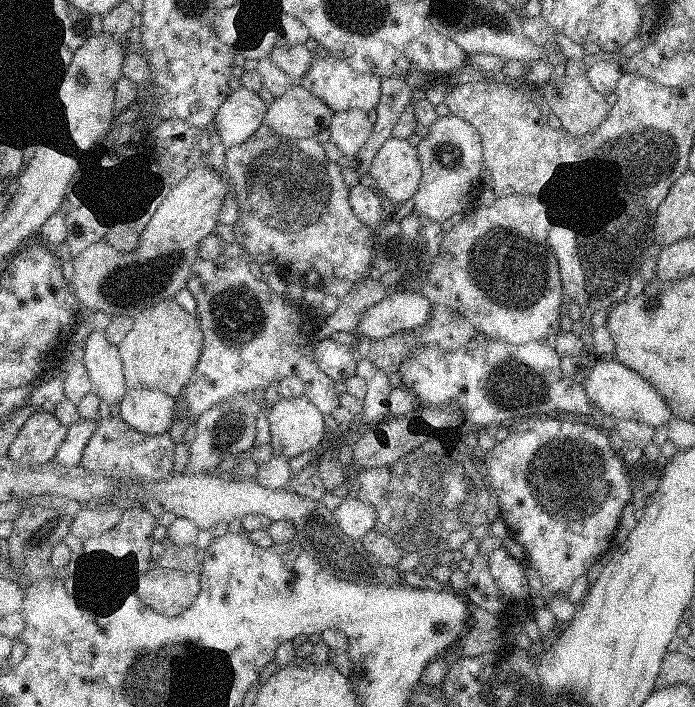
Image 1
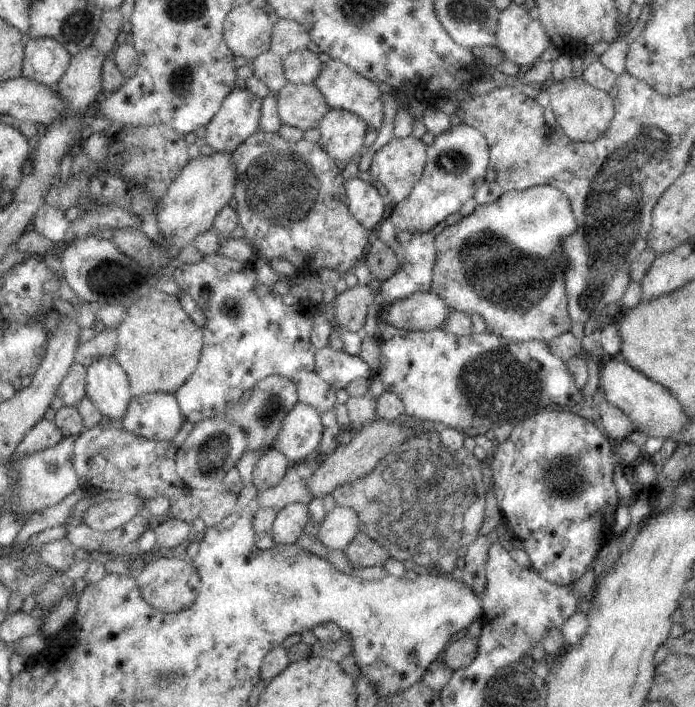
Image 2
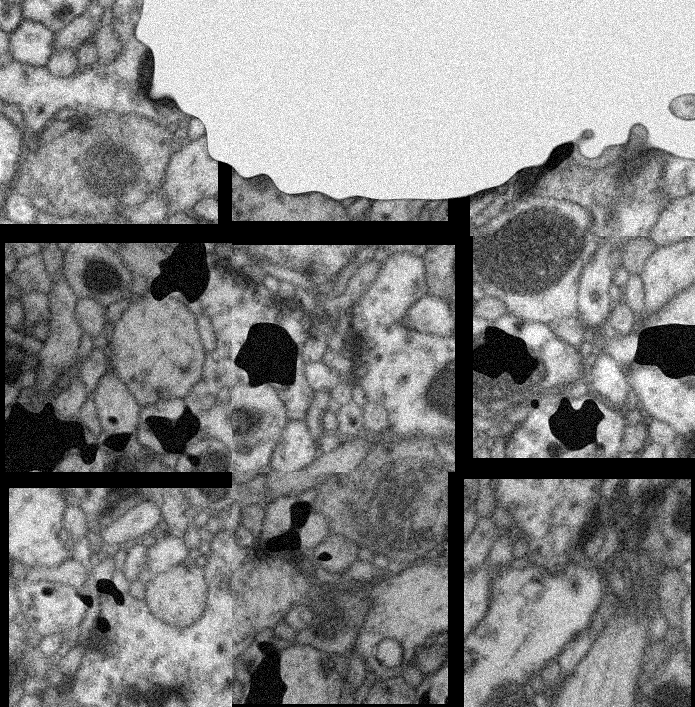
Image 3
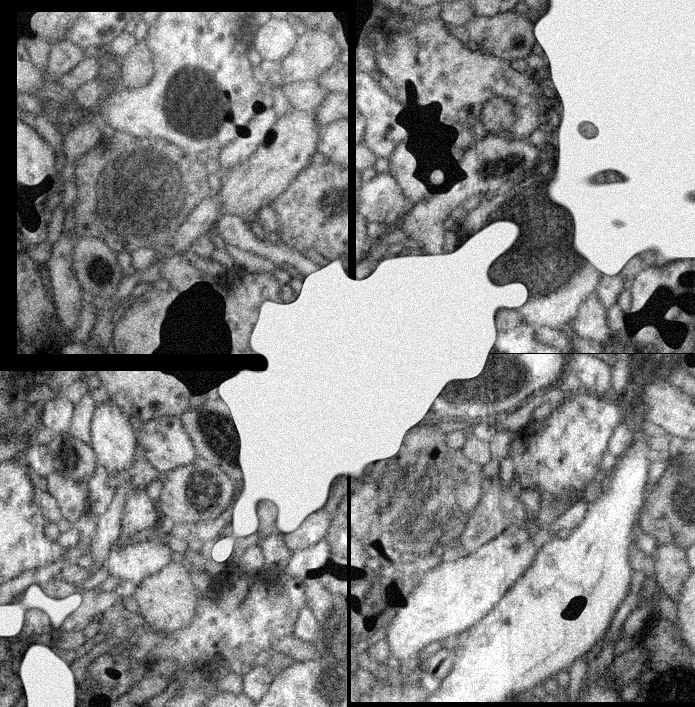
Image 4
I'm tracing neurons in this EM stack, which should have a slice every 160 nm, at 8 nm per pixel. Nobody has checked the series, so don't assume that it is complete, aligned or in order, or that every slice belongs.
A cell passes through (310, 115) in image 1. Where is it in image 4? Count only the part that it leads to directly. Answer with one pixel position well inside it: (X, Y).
(335, 107)

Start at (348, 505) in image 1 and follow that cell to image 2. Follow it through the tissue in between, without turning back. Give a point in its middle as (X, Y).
(339, 527)

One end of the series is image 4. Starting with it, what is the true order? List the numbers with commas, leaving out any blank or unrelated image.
4, 3, 2, 1

